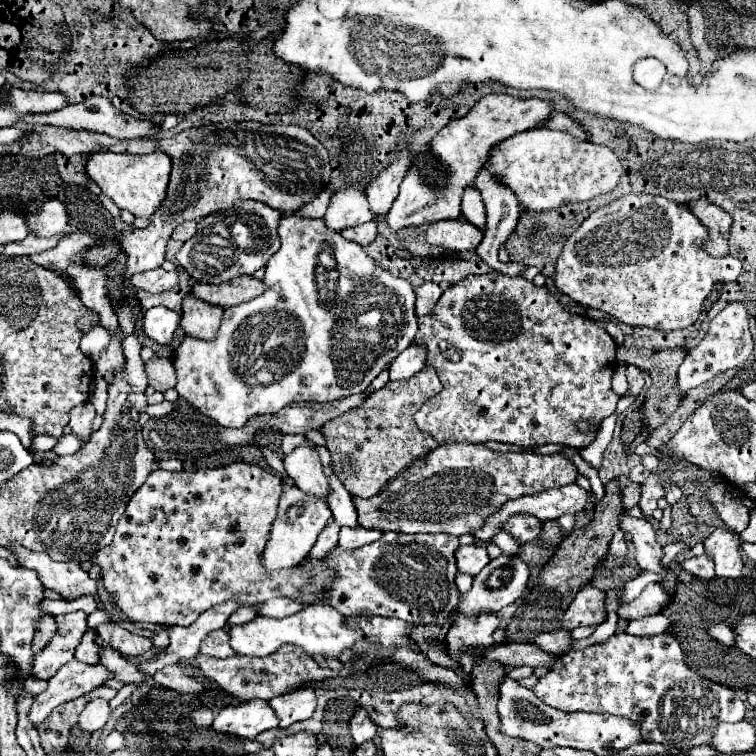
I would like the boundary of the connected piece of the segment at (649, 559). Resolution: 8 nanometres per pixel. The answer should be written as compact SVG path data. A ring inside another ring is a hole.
M622 516L620 522L624 532L632 534L632 542L636 546L636 562L642 570L650 570L656 574L668 574L668 568L662 564L664 558L664 550L662 546L656 542L656 532L652 528L652 524L646 518L632 518L632 516Z

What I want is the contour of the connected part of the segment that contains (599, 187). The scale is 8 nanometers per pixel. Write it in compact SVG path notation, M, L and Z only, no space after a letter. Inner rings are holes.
M528 130L500 142L490 152L490 172L510 186L520 204L528 210L552 210L568 202L590 200L616 188L624 168L618 156L606 148L586 140L574 140L556 130Z

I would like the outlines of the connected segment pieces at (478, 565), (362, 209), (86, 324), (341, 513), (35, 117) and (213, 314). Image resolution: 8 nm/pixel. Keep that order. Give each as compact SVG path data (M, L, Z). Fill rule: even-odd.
M458 546L456 550L456 566L460 572L466 572L470 576L476 576L488 562L488 554L484 546Z
M346 188L346 190L336 192L330 198L328 212L326 212L326 216L322 220L326 222L328 228L332 228L334 232L340 232L344 228L364 224L364 222L368 222L372 218L374 216L370 212L366 192L356 190L356 188Z
M88 310L76 324L78 324L78 330L82 332L82 334L88 334L92 328L96 328L98 326L98 312L94 312L94 310Z
M328 472L328 478L332 480L332 500L328 500L328 506L334 514L336 524L340 526L348 526L348 528L358 528L358 512L354 506L354 498L352 494L344 488L344 484L340 484L340 480Z
M94 96L86 100L84 104L74 104L68 108L62 108L58 112L48 112L48 114L24 114L20 116L22 124L36 124L36 126L60 126L60 128L74 128L74 130L92 130L92 132L104 132L114 138L148 138L154 124L148 120L138 120L128 114L118 112L108 98L104 96Z
M186 296L182 300L180 326L192 338L214 340L222 324L222 316L224 316L224 308L196 300L194 296Z

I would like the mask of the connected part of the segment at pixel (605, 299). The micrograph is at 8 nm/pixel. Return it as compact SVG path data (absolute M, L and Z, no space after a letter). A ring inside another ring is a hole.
M652 196L652 204L660 204L664 216L668 216L668 244L664 244L652 260L616 264L616 268L608 268L608 264L584 264L584 260L576 256L576 236L570 236L556 262L554 282L558 290L572 296L576 302L598 308L624 324L660 330L688 328L698 320L702 302L712 288L716 284L734 282L740 276L742 262L728 256L714 258L702 248L708 240L708 228L690 212L688 206L662 196Z

